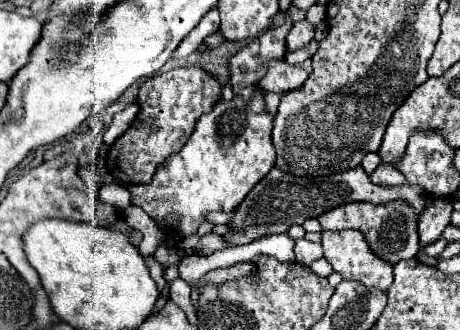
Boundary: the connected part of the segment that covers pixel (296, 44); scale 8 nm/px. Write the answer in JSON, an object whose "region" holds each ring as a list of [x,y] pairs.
{"region":[[[301,19],[289,31],[289,35],[287,35],[287,47],[289,47],[289,51],[295,51],[295,49],[305,47],[311,39],[313,39],[313,27],[311,27],[309,21]]]}

